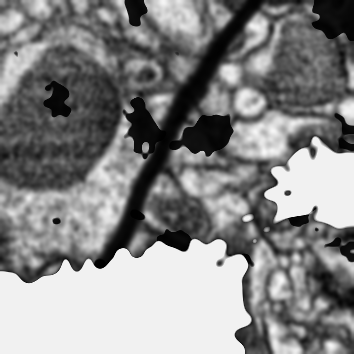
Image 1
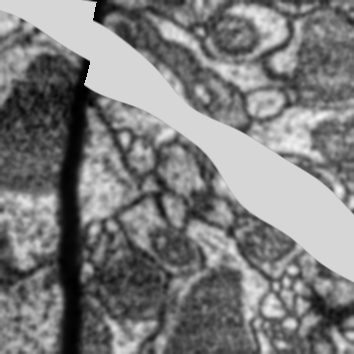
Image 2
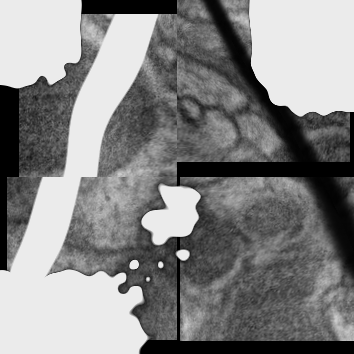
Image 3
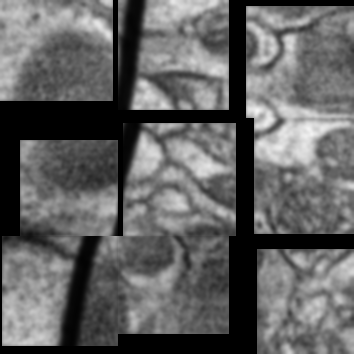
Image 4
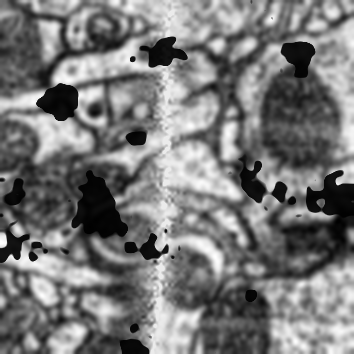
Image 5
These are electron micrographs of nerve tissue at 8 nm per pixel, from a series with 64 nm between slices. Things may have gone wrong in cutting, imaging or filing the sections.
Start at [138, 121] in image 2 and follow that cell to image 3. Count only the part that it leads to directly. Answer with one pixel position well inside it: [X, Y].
[209, 87]

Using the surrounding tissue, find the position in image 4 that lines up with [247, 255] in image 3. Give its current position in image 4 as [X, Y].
[182, 251]

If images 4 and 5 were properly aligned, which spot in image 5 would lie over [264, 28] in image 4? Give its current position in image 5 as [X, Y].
[78, 15]

